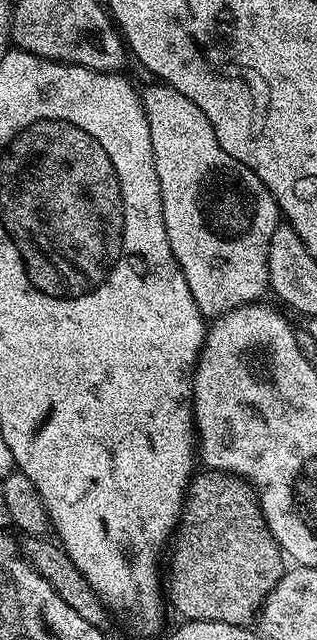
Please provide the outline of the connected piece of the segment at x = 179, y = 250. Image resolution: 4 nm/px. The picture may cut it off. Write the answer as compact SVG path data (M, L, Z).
M160 81L154 82L154 84L154 87L149 87L146 91L142 90L140 97L147 117L147 125L151 129L151 149L155 157L155 173L159 177L167 241L171 245L171 253L175 253L175 261L179 265L179 269L183 269L183 277L187 277L191 297L195 297L195 305L199 305L202 316L225 315L236 307L258 302L264 296L261 294L266 294L269 291L269 246L271 245L271 233L275 233L279 222L277 202L273 200L273 194L266 189L263 181L259 181L259 177L255 177L255 173L251 169L247 169L247 165L243 165L235 157L231 157L231 153L227 153L222 149L215 137L215 129L211 129L211 121L207 121L203 109L199 109L199 105L195 105L195 101L183 97L183 93L179 93L173 87L166 87Z

